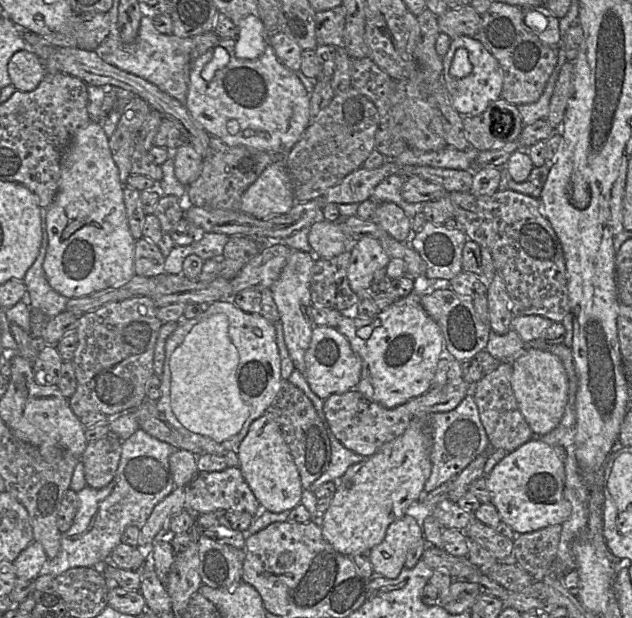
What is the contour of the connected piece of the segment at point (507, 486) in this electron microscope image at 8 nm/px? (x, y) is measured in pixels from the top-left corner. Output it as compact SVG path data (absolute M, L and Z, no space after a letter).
M533 438L508 453L485 478L491 503L496 507L502 521L516 534L563 524L571 514L571 504L564 497L563 462L554 448L541 440Z

